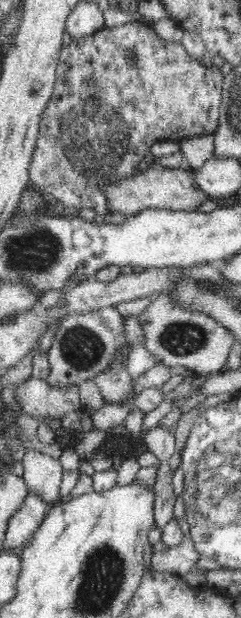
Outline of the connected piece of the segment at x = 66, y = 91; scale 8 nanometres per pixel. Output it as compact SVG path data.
M129 21L121 23L116 26L118 34L116 40L118 40L118 50L102 50L102 29L91 35L83 37L73 38L73 42L70 42L68 46L64 46L60 50L60 62L56 69L56 80L52 96L47 102L46 108L41 116L39 124L36 148L30 162L29 168L29 180L32 180L36 184L36 188L45 193L54 195L56 199L63 202L66 206L76 208L90 208L98 213L99 218L108 214L108 198L106 197L106 188L108 186L118 185L120 180L132 176L136 173L136 167L143 158L150 158L150 148L154 143L160 141L172 141L179 142L183 139L189 139L192 136L200 134L214 134L219 125L219 106L221 103L222 83L224 75L220 68L212 65L211 67L205 67L201 64L201 60L192 58L190 54L187 54L182 46L176 46L162 40L154 30L146 23Z

